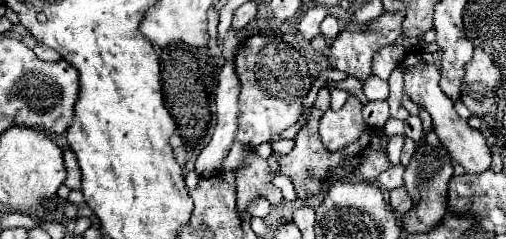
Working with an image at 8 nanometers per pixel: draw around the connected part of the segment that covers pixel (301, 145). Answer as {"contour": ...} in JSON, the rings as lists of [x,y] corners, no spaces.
{"contour":[[[324,87],[320,89],[318,93],[318,99],[312,107],[312,113],[308,117],[308,123],[302,127],[302,131],[298,133],[296,137],[296,145],[294,149],[284,155],[280,159],[280,173],[290,177],[294,181],[294,187],[296,187],[296,193],[298,193],[298,199],[304,201],[304,203],[310,203],[312,199],[318,199],[320,193],[324,193],[328,189],[328,185],[332,183],[330,179],[330,173],[344,161],[344,157],[348,157],[348,151],[346,149],[340,149],[340,151],[334,151],[330,153],[324,145],[322,145],[322,139],[318,135],[318,125],[320,125],[320,117],[330,109],[330,91]]]}

